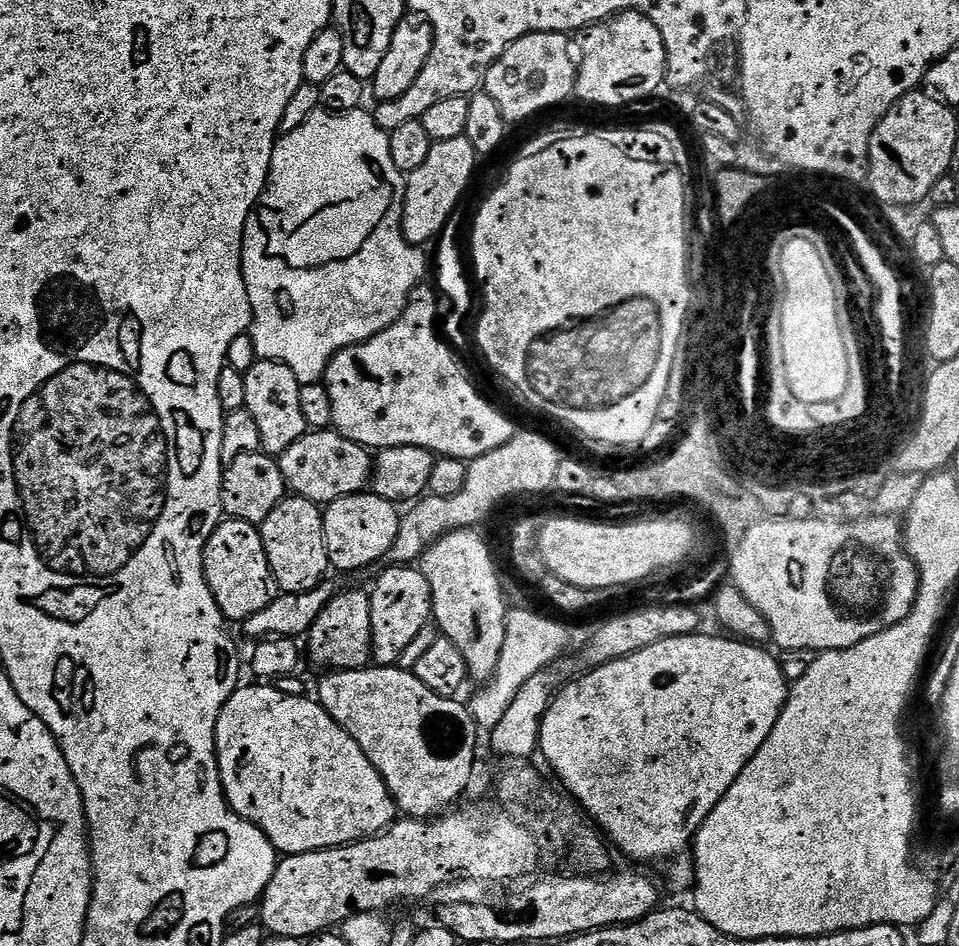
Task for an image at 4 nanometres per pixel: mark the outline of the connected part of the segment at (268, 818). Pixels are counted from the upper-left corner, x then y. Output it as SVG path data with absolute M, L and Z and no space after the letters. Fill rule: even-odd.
M256 682L249 688L237 687L235 694L228 699L220 712L216 727L216 757L220 759L220 781L224 783L224 794L229 808L238 813L242 819L256 824L270 838L277 853L295 854L298 852L320 852L324 848L341 848L344 844L354 844L357 840L366 840L369 836L379 836L392 827L398 816L396 801L388 789L388 783L382 774L370 762L370 758L358 746L358 742L339 722L325 710L323 704L315 699L307 700L304 696L291 696L280 688L271 688L271 683Z

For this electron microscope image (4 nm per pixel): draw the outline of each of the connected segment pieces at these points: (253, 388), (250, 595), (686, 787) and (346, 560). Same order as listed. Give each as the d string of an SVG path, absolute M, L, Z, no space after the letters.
M257 359L253 367L243 375L244 407L254 418L260 431L260 448L268 454L279 454L294 446L294 442L298 442L298 438L302 438L310 428L304 417L304 404L300 401L302 385L294 370L277 360Z
M221 519L204 547L204 576L212 585L214 598L220 601L220 610L229 621L248 620L258 614L258 610L266 610L274 599L274 581L266 558L266 546L259 527L249 520Z
M724 634L700 635L666 637L629 656L618 657L608 664L584 672L556 692L540 724L539 755L544 755L545 762L556 771L565 790L596 819L597 826L632 860L668 860L671 856L682 855L687 848L689 851L690 845L695 841L696 831L702 827L706 817L714 810L714 806L718 806L730 786L734 786L766 738L770 738L784 710L784 704L788 701L790 680L784 677L783 666L767 652L767 647L749 644L739 638L729 638Z
M375 494L343 496L327 505L323 509L324 533L331 567L352 572L355 568L364 568L367 564L383 561L390 546L394 546L400 530L402 512L396 508L399 507L393 501Z

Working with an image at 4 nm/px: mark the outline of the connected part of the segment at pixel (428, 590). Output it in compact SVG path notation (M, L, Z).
M388 566L385 567L385 572L381 574L376 580L376 589L371 589L370 599L372 601L372 643L370 645L371 655L376 655L375 663L380 666L392 666L397 663L402 654L402 650L406 650L406 646L410 646L410 642L417 637L418 632L422 630L433 619L434 609L432 606L432 587L428 581L428 577L424 575L423 571L416 566Z

